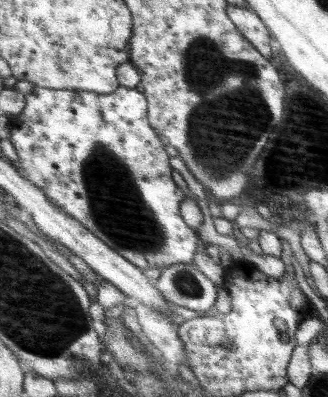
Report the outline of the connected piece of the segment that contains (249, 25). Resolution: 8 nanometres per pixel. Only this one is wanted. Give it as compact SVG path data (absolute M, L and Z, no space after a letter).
M229 5L228 15L246 40L250 41L258 52L262 52L262 56L270 56L270 34L264 22L254 14L253 9Z

